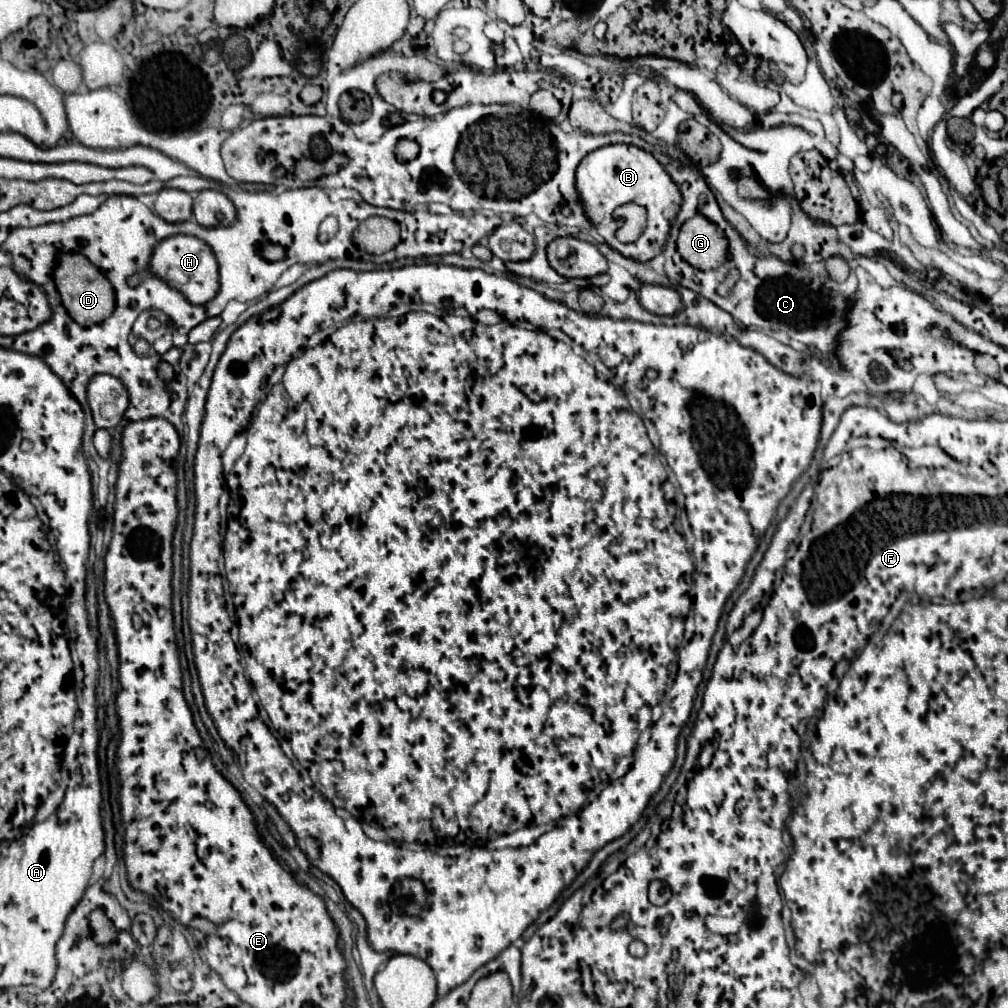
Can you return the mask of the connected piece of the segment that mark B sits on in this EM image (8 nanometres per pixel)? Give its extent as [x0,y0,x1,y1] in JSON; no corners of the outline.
[576,145,680,261]

